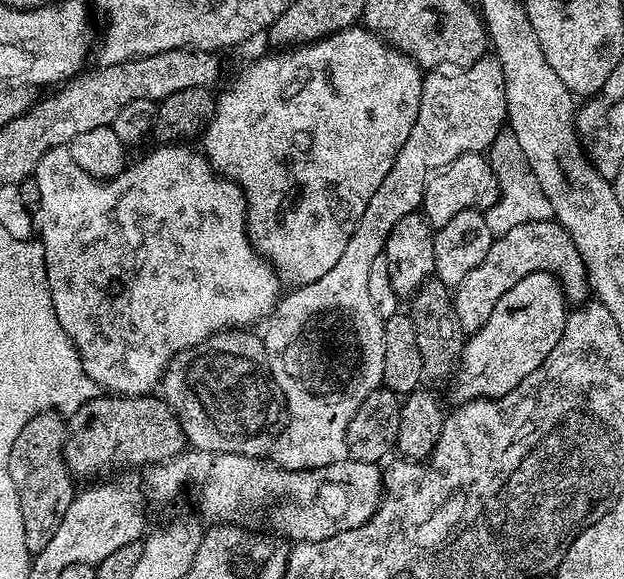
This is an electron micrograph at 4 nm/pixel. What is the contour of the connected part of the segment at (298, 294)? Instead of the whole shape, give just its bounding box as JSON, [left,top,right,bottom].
[262,54,507,472]

